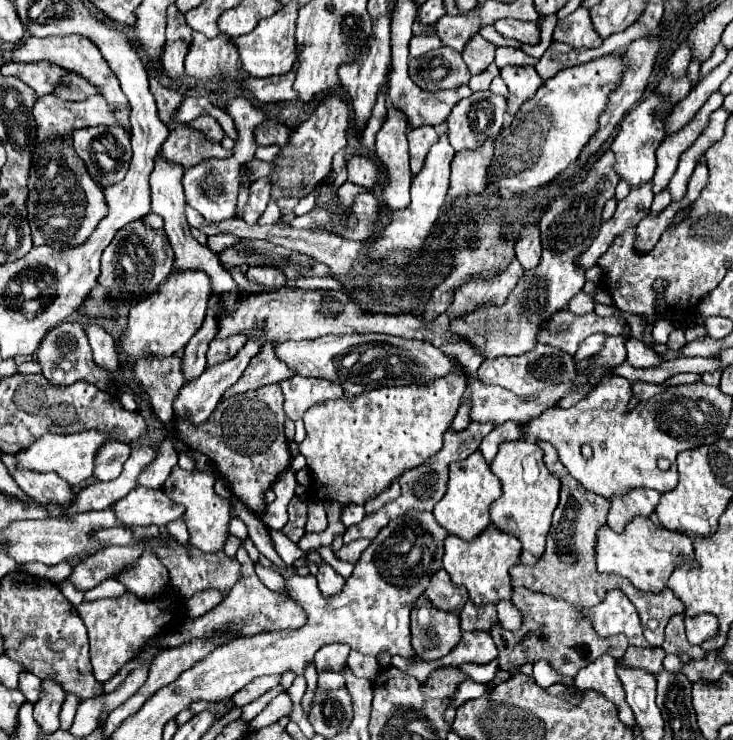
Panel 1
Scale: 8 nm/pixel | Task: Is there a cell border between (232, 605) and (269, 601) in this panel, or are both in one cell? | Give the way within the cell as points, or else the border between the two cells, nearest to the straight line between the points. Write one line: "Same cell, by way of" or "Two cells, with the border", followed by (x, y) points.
Same cell, by way of (251, 607)

